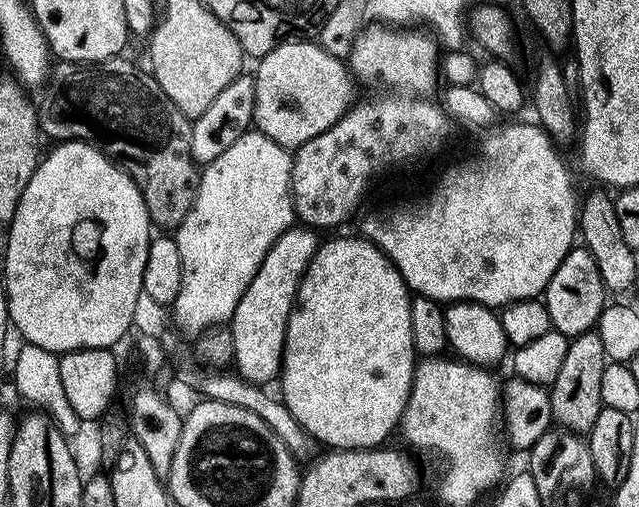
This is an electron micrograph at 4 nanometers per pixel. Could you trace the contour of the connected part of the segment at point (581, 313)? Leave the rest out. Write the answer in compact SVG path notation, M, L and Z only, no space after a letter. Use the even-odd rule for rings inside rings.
M575 245L566 253L564 260L560 260L556 272L552 272L552 280L548 280L544 291L544 301L551 327L555 330L579 334L595 329L598 318L607 305L606 297L608 297L608 291L596 268L596 260L585 245Z

